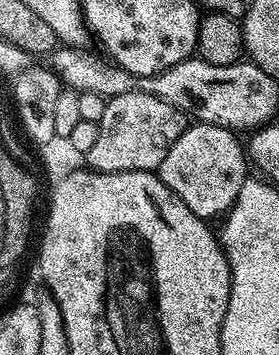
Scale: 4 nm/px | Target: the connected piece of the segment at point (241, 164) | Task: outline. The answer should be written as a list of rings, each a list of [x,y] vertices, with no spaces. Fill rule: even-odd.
[[[206,122],[186,125],[185,131],[171,144],[167,156],[163,156],[163,164],[159,168],[159,176],[195,216],[206,220],[224,215],[233,207],[239,196],[239,188],[243,188],[247,177],[247,150],[237,143],[238,135],[226,126],[216,126]]]

